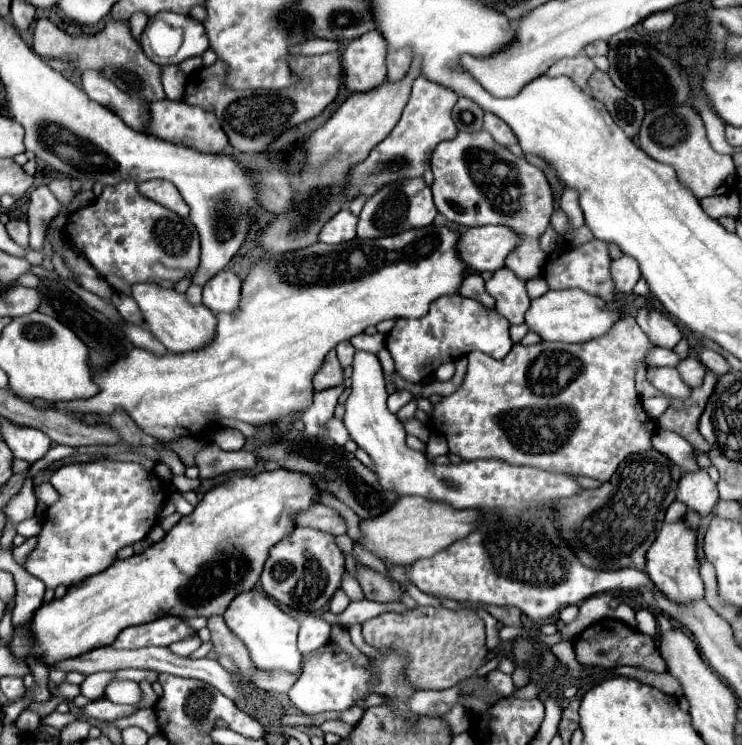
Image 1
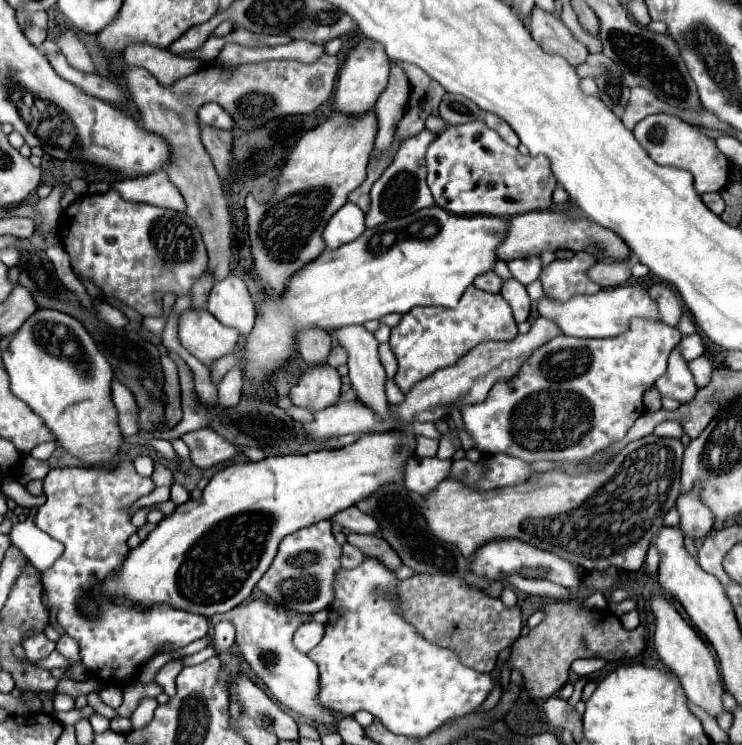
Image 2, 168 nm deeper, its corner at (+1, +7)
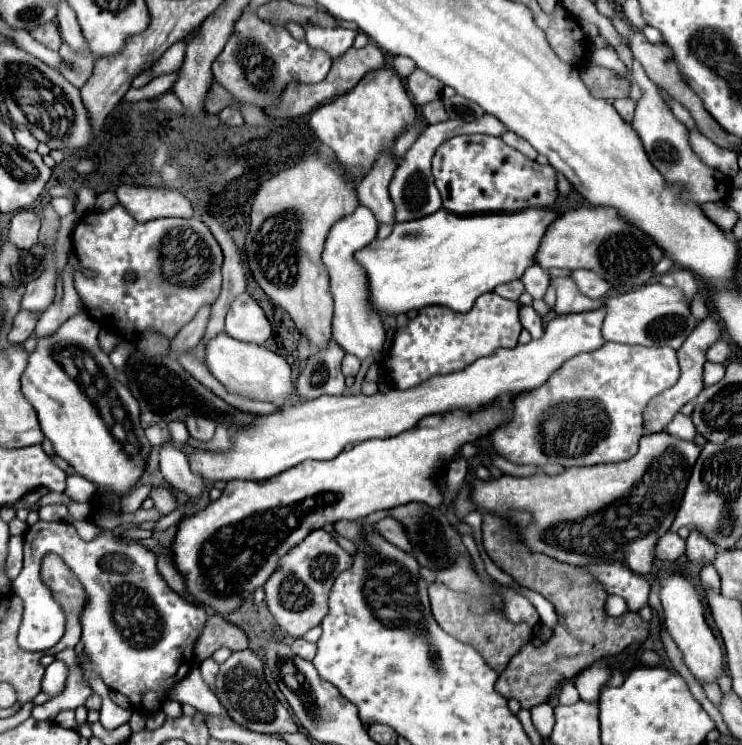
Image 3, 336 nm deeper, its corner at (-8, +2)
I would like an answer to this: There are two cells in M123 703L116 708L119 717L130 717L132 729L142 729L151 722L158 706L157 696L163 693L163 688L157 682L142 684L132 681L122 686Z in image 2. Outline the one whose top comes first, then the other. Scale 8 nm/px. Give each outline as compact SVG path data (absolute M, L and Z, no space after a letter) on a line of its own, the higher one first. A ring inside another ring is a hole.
M132 681L132 683L122 686L122 689L124 695L123 703L119 708L116 708L119 717L131 717L141 698L150 697L157 699L157 696L163 693L163 688L157 682L142 684L138 681Z
M144 697L141 698L139 705L133 711L133 715L130 717L132 723L132 729L142 729L151 722L154 712L158 706L156 698Z

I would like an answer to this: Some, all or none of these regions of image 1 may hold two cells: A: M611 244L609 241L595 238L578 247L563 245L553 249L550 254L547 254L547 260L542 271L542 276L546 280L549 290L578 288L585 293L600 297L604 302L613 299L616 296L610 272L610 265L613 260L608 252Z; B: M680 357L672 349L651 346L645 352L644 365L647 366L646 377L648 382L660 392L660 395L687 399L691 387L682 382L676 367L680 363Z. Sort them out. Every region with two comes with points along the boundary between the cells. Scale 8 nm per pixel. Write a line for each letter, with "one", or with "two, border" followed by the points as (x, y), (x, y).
A: one
B: two, border (647, 367), (666, 365), (675, 368)

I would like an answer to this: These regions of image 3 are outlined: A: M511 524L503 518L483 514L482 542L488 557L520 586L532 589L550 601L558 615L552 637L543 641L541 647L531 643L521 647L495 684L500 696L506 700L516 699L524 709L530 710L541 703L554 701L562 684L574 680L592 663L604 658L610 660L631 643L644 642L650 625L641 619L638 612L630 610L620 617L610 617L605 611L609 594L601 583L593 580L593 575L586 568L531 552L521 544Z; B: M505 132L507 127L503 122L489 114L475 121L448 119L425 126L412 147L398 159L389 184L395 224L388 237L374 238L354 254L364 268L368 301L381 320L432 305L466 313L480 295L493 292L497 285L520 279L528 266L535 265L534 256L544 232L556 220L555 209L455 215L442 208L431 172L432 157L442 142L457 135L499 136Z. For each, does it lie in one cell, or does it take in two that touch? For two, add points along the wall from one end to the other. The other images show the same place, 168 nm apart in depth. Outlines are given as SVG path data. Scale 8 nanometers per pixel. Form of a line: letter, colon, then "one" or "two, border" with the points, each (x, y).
A: one
B: two, border (441, 208), (420, 218), (395, 223)

